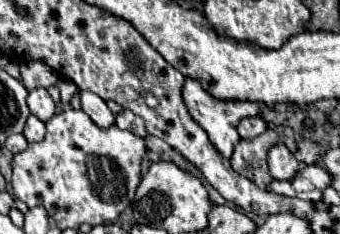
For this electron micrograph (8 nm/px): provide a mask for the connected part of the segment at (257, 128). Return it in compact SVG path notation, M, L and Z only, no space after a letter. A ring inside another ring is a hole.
M249 116L249 118L243 118L237 126L237 132L243 140L251 140L251 138L257 138L259 134L263 134L267 130L267 122L261 118L261 116Z

